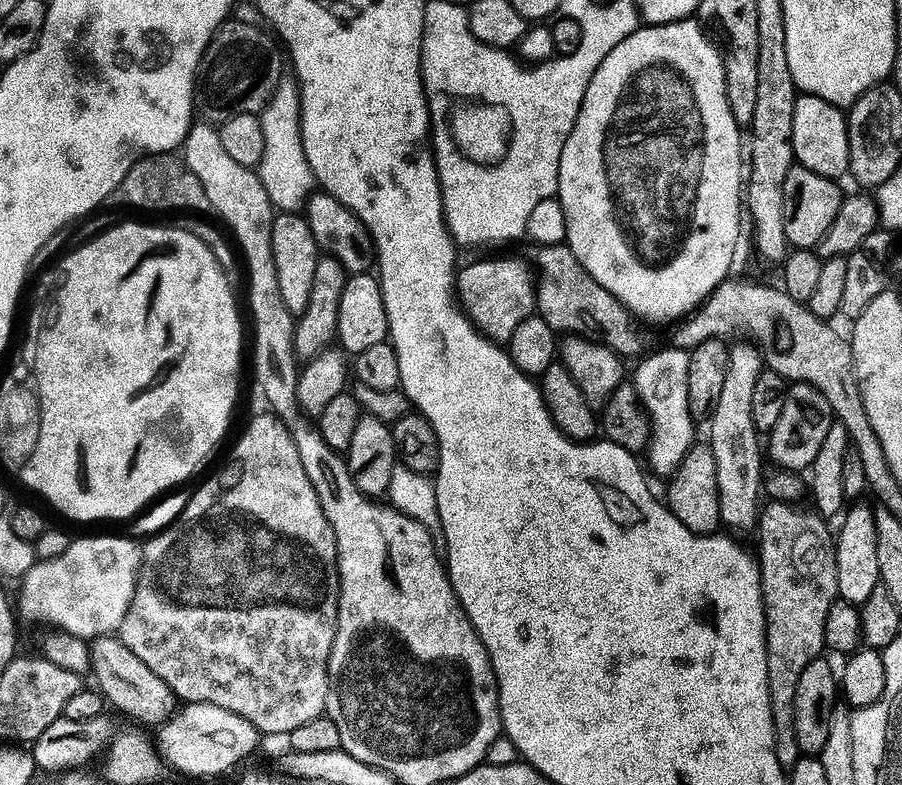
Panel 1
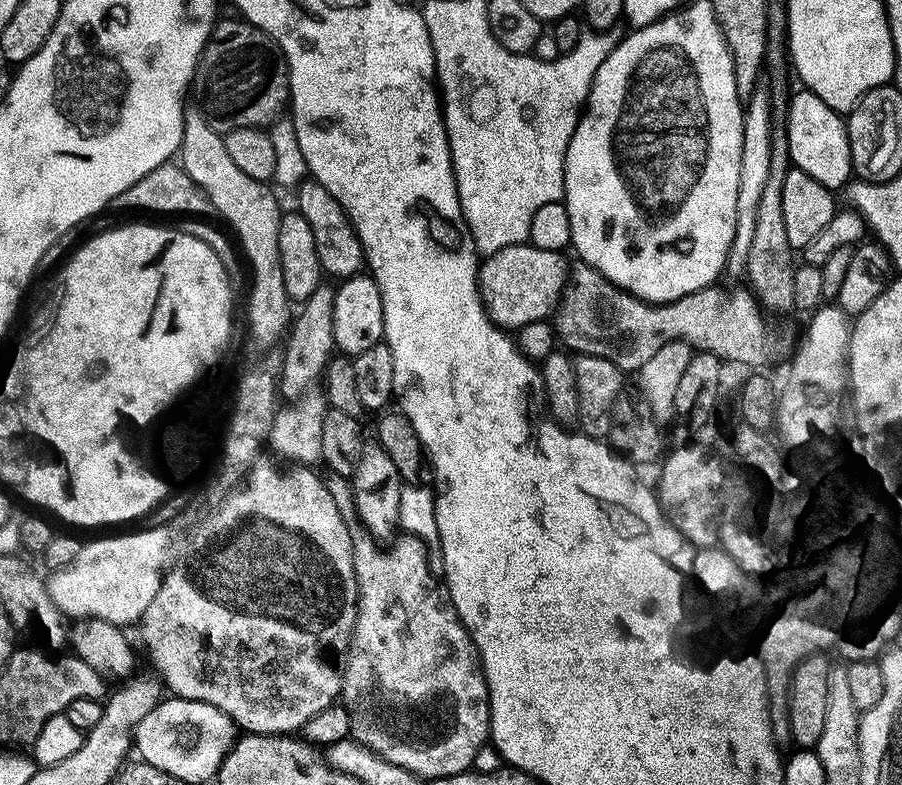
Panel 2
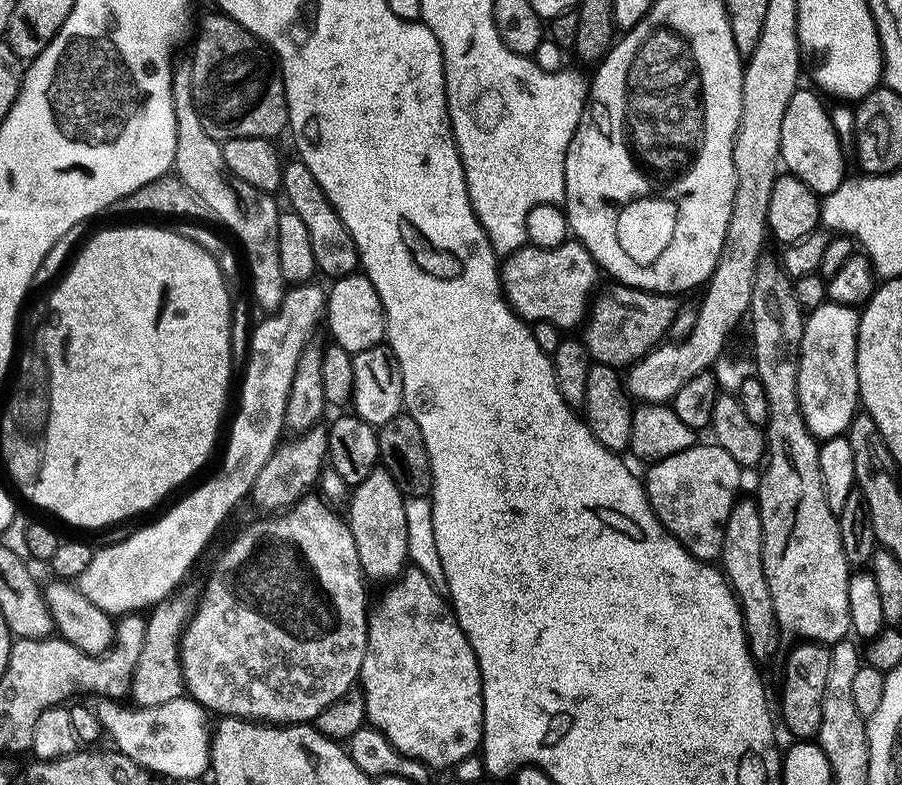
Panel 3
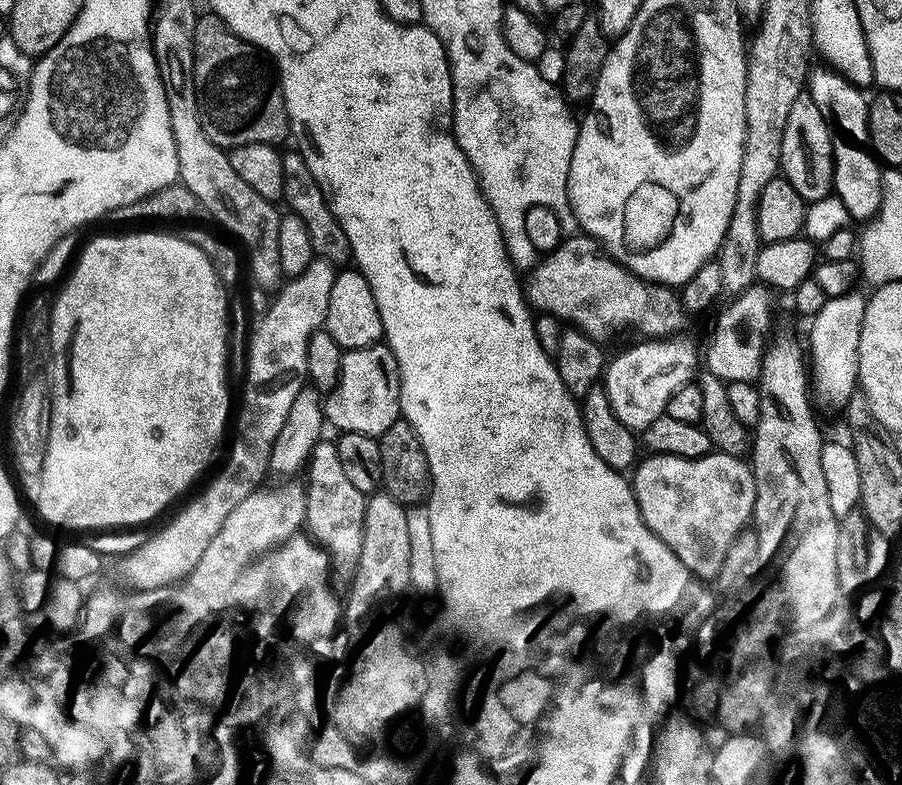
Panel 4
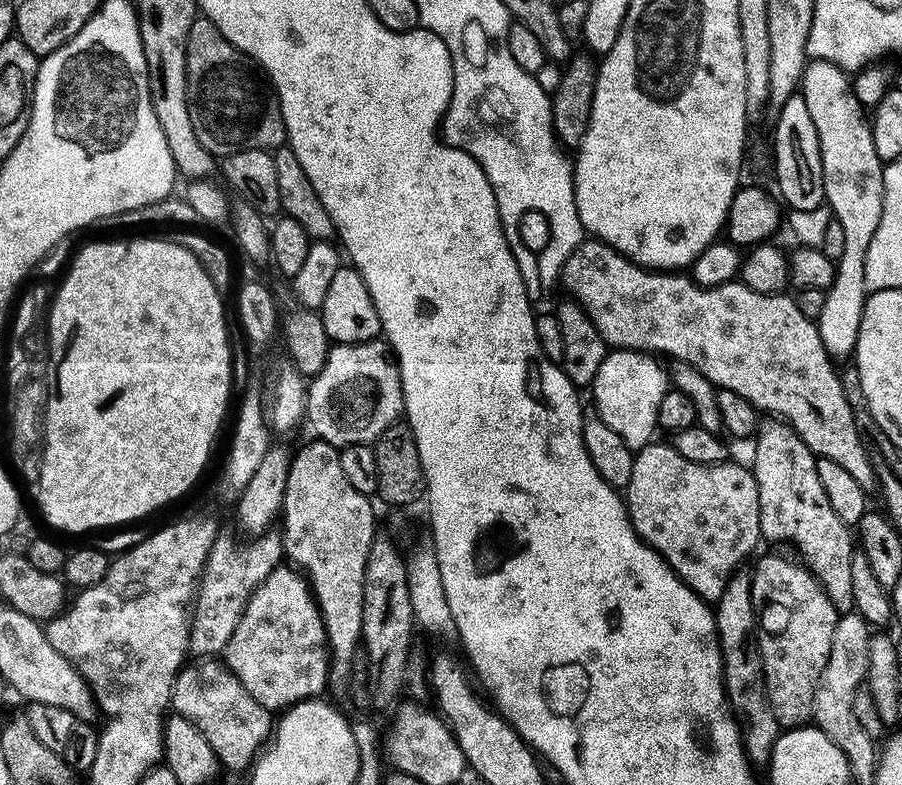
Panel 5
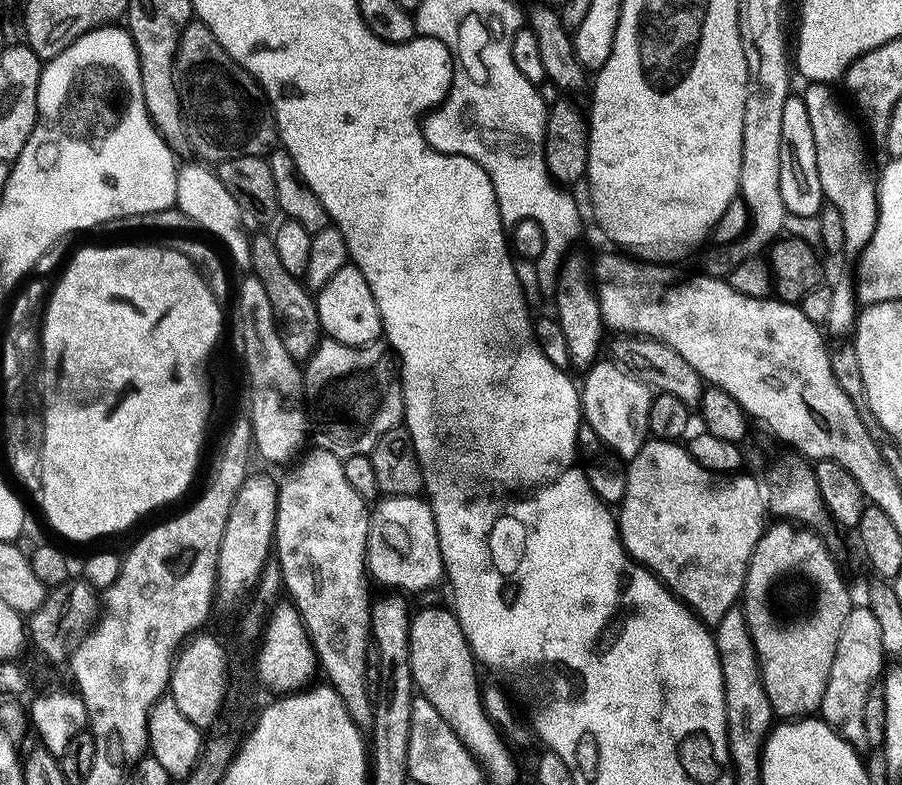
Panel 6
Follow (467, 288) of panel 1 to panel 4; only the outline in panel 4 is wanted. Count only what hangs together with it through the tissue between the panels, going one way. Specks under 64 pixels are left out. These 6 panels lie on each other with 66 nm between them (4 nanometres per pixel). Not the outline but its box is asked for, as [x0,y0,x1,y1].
[526,234,686,342]

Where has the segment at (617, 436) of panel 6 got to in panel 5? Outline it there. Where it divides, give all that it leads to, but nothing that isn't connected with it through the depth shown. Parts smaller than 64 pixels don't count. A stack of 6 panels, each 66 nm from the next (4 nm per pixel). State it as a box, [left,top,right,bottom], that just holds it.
[590,350,670,450]

